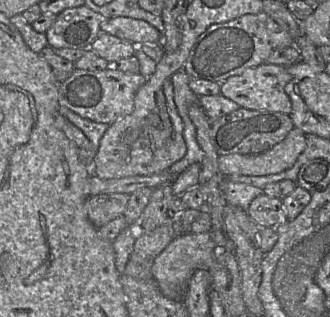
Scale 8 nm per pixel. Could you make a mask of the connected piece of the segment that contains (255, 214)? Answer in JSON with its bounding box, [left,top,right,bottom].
[248,194,288,228]

